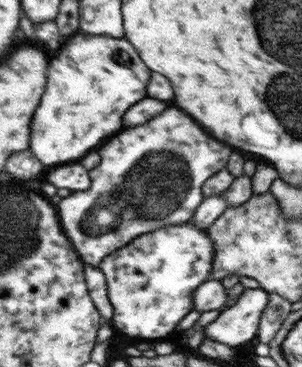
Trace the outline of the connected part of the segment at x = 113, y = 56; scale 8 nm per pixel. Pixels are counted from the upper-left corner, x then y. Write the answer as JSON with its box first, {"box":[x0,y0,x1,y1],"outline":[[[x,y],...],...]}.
{"box":[32,33,152,167],"outline":[[[79,33],[74,36],[74,39],[70,39],[70,43],[64,47],[62,55],[52,61],[52,79],[50,79],[50,85],[48,85],[48,91],[46,91],[46,97],[44,97],[44,103],[40,105],[40,111],[36,113],[36,131],[34,131],[34,135],[32,135],[32,151],[34,151],[36,157],[38,157],[44,165],[48,165],[48,167],[62,167],[62,165],[66,165],[66,163],[82,161],[88,153],[92,153],[92,151],[96,151],[98,147],[102,147],[104,143],[108,143],[114,135],[118,135],[118,133],[124,129],[124,115],[128,113],[128,109],[134,107],[138,101],[142,101],[142,99],[148,97],[148,83],[150,83],[150,77],[152,77],[152,69],[144,63],[144,59],[140,57],[140,52],[136,51],[136,47],[126,38],[112,38],[84,33]]]}

